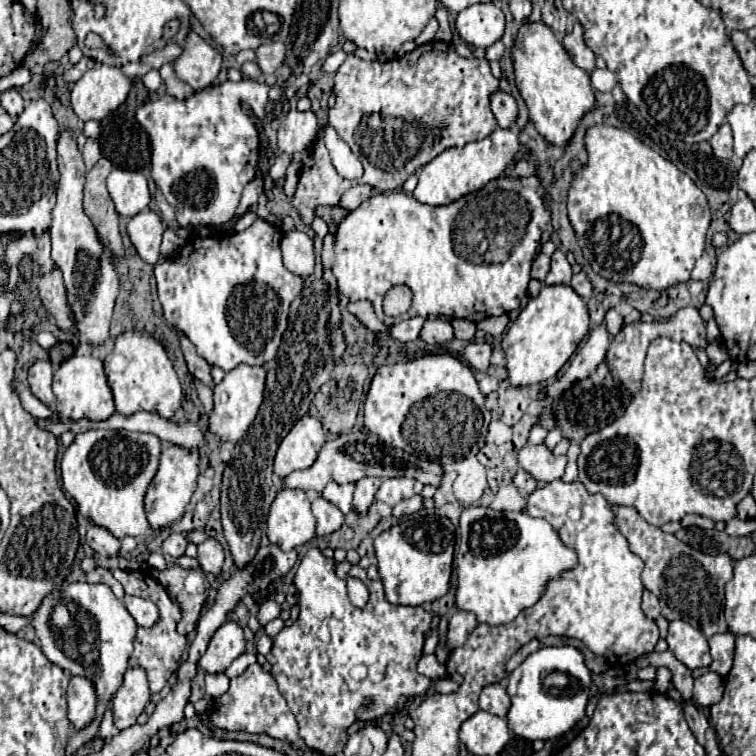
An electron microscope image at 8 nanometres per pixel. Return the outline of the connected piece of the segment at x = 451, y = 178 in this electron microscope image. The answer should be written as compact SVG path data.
M497 128L491 136L479 142L465 144L461 150L449 148L421 168L419 182L413 196L419 202L429 206L451 204L471 192L477 192L479 188L487 186L491 180L497 180L499 176L503 176L505 170L517 160L519 150L521 150L519 134L515 134L515 130L503 130L503 128Z

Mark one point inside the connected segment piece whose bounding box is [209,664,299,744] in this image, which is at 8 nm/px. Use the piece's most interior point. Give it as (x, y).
(253, 704)

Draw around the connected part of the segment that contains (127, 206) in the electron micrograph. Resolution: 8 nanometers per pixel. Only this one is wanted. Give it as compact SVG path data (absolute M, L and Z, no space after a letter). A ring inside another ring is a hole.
M115 168L107 178L107 190L115 202L115 210L123 220L133 218L149 206L147 178L141 172Z

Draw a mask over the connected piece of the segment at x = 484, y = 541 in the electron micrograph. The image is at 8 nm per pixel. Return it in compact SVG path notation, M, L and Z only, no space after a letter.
M467 506L463 510L463 522L459 520L459 548L455 554L457 564L457 608L473 612L479 622L489 626L507 624L515 620L519 612L539 602L547 584L569 572L579 564L575 550L567 548L551 524L543 518L527 516L525 512L497 512L489 506Z

